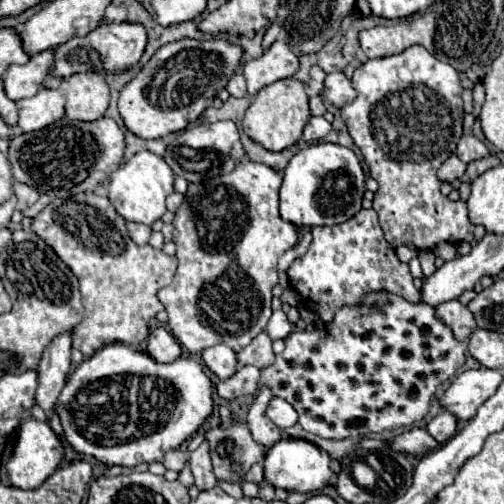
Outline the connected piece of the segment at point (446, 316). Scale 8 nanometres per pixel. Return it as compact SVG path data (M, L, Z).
M452 300L452 302L444 302L436 308L436 316L440 320L444 320L454 336L458 340L466 340L470 338L470 334L476 330L476 320L474 320L474 314L468 310L466 304L462 304L460 300Z

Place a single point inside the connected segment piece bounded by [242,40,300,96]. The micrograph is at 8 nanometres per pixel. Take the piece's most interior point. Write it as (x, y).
(278, 62)

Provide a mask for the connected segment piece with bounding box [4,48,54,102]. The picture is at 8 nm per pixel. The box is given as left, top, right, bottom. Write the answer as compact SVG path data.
M44 50L36 56L32 56L22 66L10 66L4 76L4 88L10 100L22 100L28 96L34 96L40 86L44 84L44 78L52 72L54 66L54 50Z

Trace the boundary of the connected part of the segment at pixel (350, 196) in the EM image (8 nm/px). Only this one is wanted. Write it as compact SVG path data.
M316 142L300 150L284 170L280 188L280 216L296 226L332 226L354 218L362 210L366 174L360 158L346 146Z

